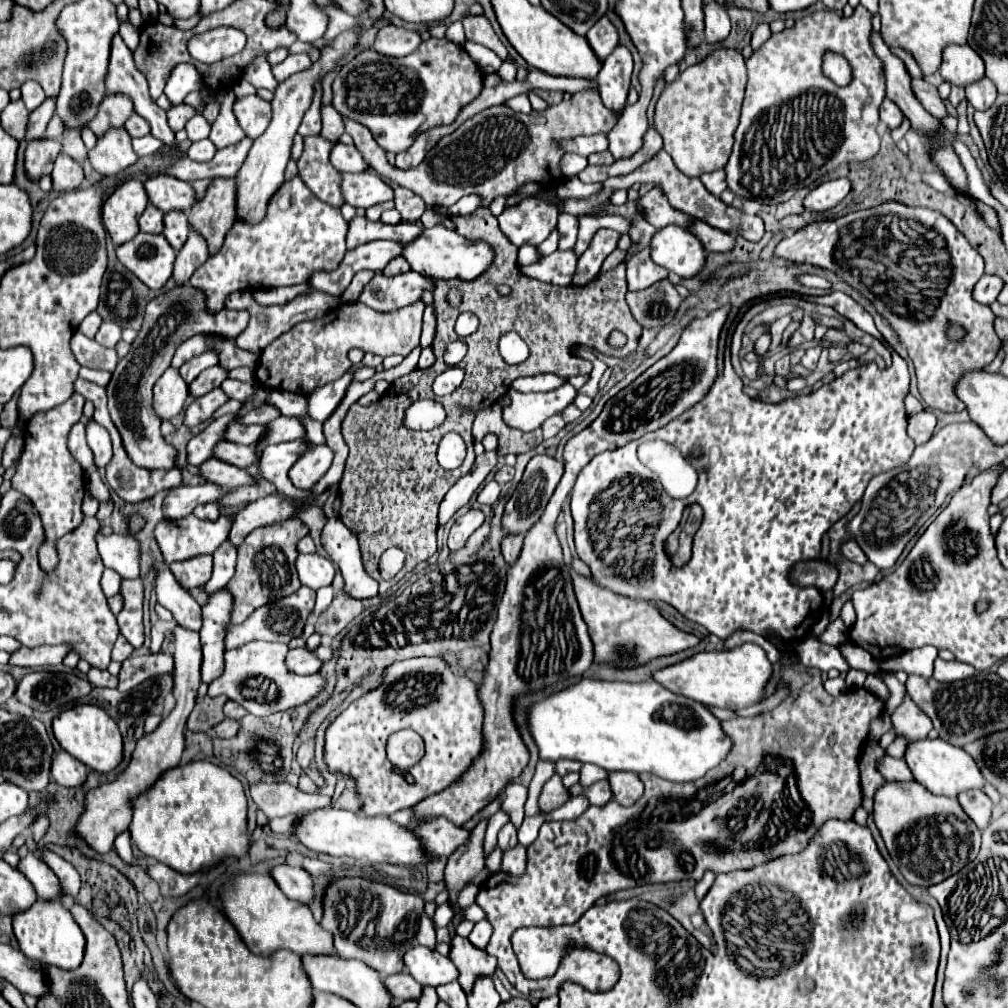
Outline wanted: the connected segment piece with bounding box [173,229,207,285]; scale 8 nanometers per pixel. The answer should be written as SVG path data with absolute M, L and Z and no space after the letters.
M191 229L191 235L185 247L177 253L177 259L175 259L175 271L173 271L175 285L187 285L195 269L201 267L205 261L207 261L207 243L205 239L199 237L199 233Z

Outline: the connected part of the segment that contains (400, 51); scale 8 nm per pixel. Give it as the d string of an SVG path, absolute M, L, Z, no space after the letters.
M389 25L377 33L373 51L387 55L387 57L405 57L413 53L419 47L419 43L421 43L421 37L417 31Z

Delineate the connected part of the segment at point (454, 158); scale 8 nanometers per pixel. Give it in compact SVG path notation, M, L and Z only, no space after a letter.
M595 89L575 93L571 99L561 101L559 105L549 105L545 111L531 111L529 115L515 113L507 105L489 107L471 119L463 121L459 129L451 135L439 139L439 143L427 153L423 163L415 169L399 171L391 167L385 159L385 151L375 143L371 131L353 119L343 119L345 133L355 141L355 147L361 151L363 159L381 175L393 183L411 189L427 205L449 207L457 203L463 195L483 197L483 207L489 207L491 201L499 195L513 195L527 183L539 183L543 187L555 187L565 181L559 161L563 149L559 141L573 139L577 135L595 135L607 133L615 127L617 117L603 105Z

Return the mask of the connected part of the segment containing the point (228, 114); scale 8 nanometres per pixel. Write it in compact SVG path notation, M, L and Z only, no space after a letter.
M223 89L217 93L217 101L220 103L219 115L211 126L209 139L213 142L216 149L227 147L233 143L239 143L245 133L239 127L235 115L233 115L233 103L235 103L235 95L231 89Z

